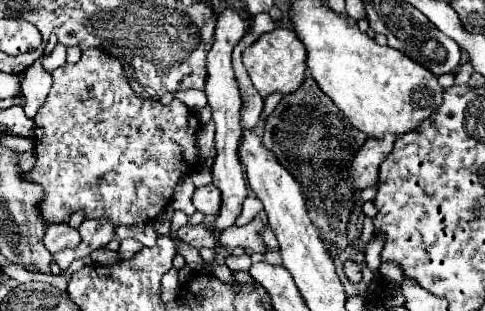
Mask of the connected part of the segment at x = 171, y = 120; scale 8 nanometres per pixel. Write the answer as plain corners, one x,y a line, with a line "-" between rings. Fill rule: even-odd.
98,48
82,52
82,58
76,64
56,68
52,80
52,90
34,118
36,168
26,174
30,182
38,182
46,190
44,202
40,204
42,218
48,224
58,224
72,212
82,210
86,218
108,218
116,226
154,220
158,212
170,204
178,180
200,166
196,146
200,122
194,118
194,112
176,98
164,106
158,100
140,100
134,96
124,76
122,62

